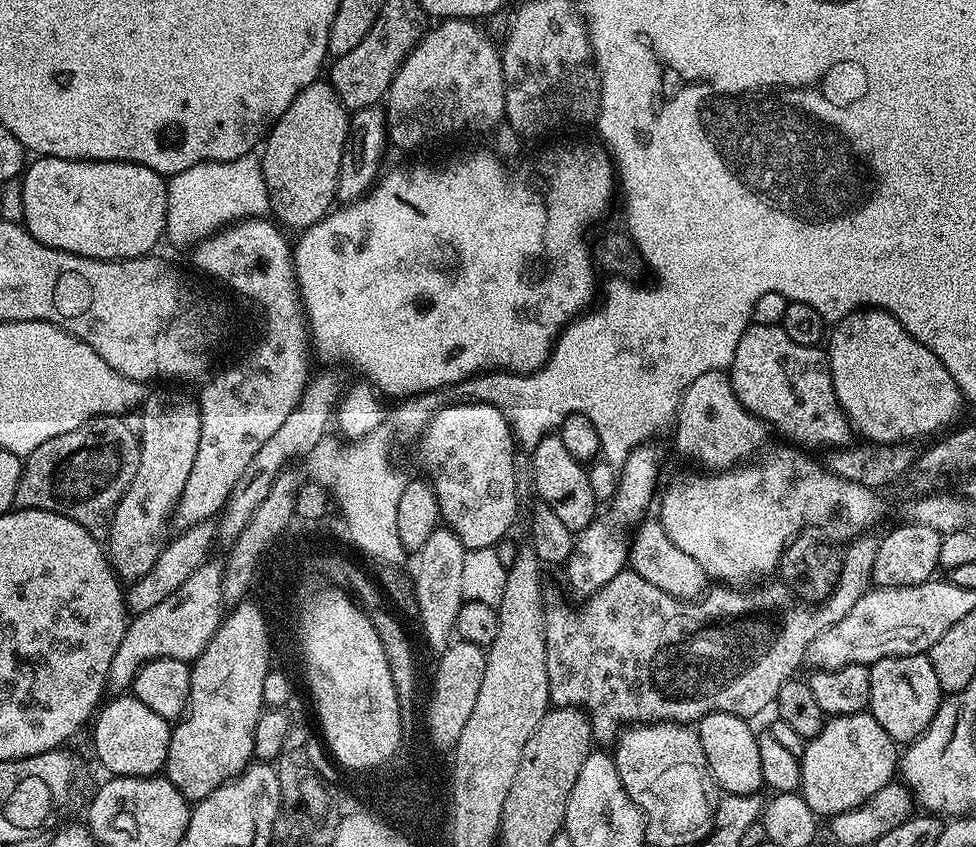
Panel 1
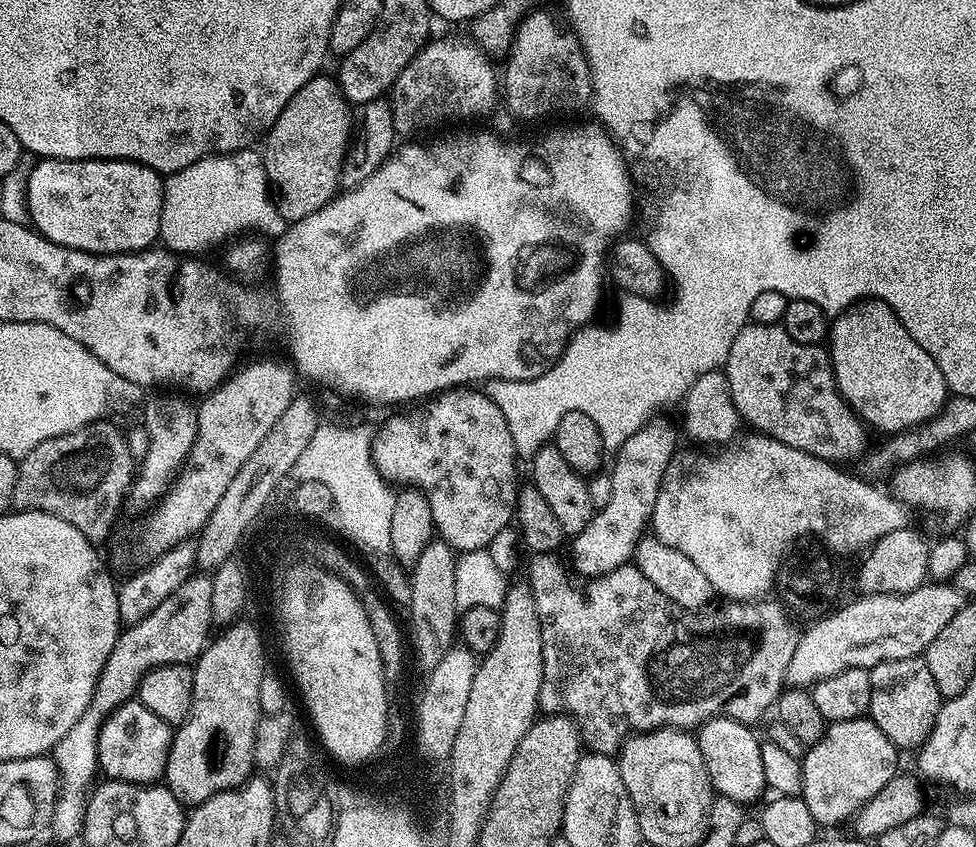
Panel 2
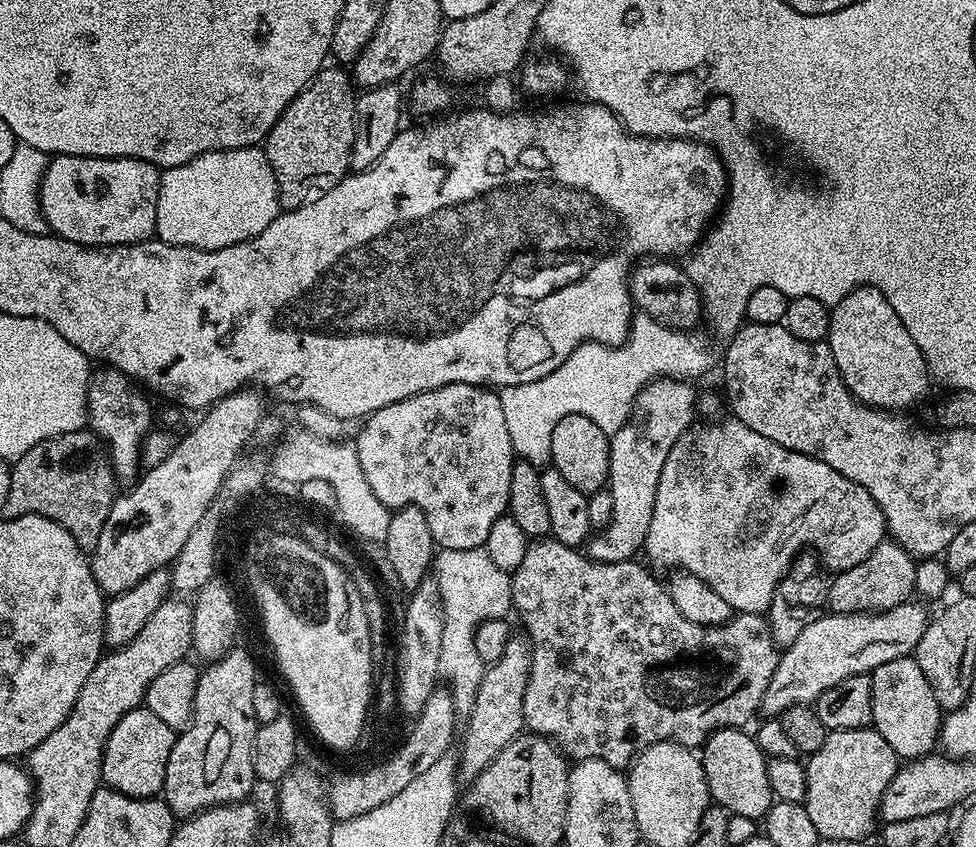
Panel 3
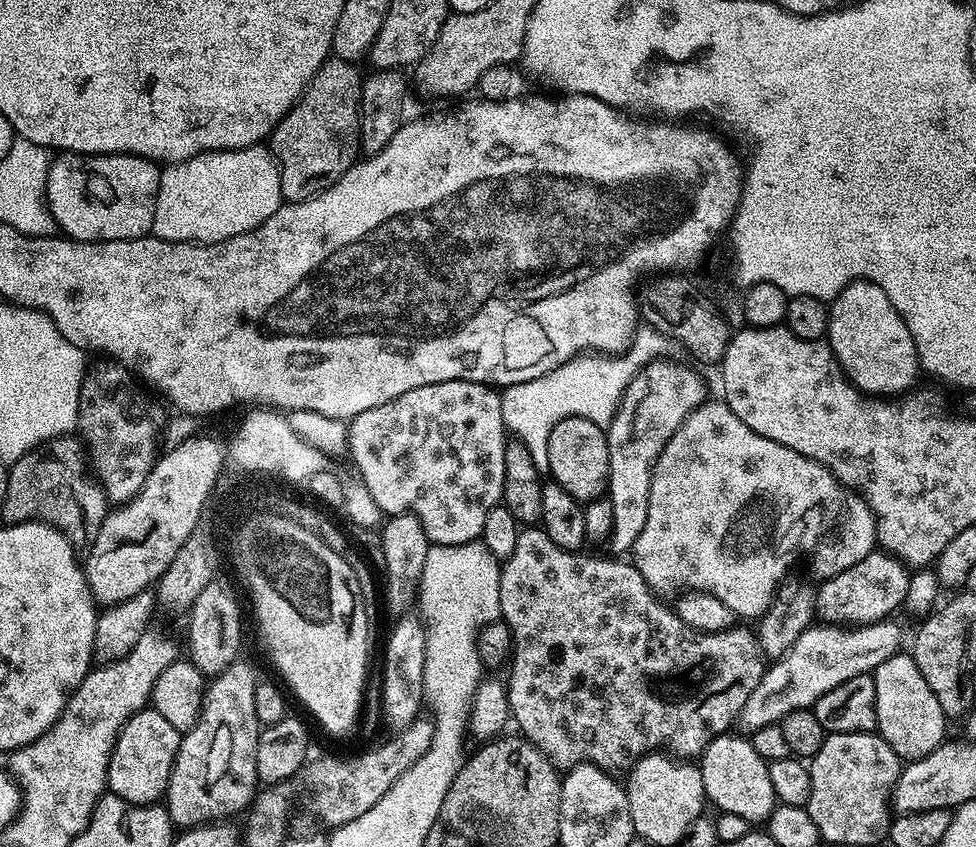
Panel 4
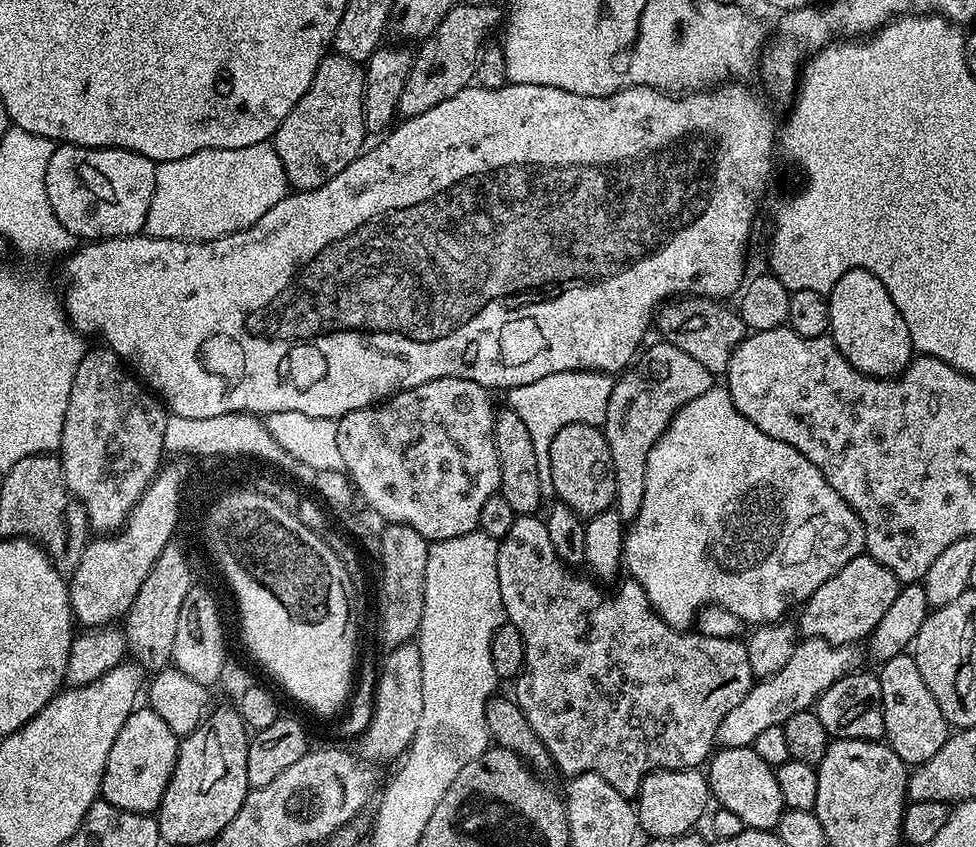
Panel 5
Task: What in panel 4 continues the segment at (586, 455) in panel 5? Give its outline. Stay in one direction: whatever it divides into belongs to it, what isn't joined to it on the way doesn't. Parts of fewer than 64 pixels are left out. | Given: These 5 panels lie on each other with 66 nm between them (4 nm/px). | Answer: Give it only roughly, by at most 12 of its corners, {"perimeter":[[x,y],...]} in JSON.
{"perimeter":[[586,418],[554,426],[548,472],[575,500],[608,489],[605,429]]}

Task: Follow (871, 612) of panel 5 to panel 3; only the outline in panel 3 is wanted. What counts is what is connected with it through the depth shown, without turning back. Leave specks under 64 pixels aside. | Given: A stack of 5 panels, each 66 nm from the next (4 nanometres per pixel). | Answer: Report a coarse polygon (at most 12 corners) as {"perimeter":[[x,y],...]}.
{"perimeter":[[882,542],[831,577],[833,613],[907,604],[917,561]]}

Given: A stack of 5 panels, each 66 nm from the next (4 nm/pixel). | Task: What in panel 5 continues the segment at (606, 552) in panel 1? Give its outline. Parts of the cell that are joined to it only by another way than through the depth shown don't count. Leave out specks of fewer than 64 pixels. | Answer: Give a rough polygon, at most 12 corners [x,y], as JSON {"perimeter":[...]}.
{"perimeter":[[661,340],[613,381],[602,425],[614,507],[642,506],[646,458],[714,374]]}

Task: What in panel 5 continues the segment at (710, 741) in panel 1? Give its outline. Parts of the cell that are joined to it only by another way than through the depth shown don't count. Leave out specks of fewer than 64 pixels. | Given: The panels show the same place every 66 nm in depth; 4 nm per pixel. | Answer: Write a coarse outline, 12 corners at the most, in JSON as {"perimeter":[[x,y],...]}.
{"perimeter":[[751,746],[707,761],[715,803],[745,828],[786,811],[773,765]]}

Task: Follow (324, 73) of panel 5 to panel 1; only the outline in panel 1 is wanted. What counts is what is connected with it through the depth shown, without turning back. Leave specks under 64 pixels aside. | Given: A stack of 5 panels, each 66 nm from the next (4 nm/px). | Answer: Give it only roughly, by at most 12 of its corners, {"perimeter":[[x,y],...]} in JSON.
{"perimeter":[[318,78],[262,144],[271,215],[306,229],[336,200],[349,109]]}

